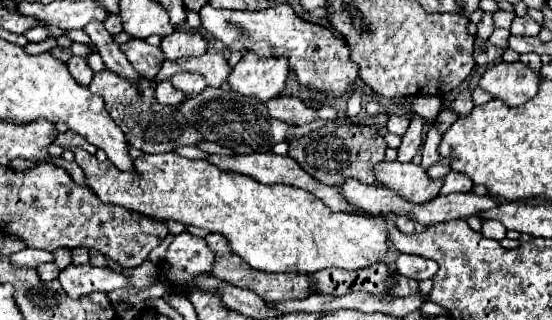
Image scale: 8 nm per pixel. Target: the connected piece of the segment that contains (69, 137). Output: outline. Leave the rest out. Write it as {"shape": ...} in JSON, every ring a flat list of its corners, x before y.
{"shape":[[68,130,65,133,59,133,56,137,55,144,60,144,62,148,84,148,84,150,88,150,90,154,96,154,96,146,92,146,88,140,84,140,82,136,76,136,75,132]]}

